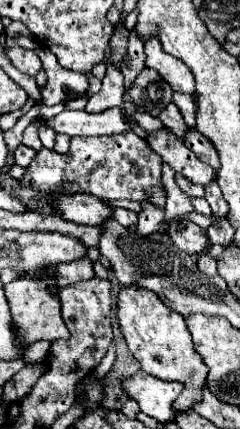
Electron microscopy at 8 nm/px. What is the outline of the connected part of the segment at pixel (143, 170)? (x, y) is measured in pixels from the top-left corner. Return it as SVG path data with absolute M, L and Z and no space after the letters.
M128 131L110 137L74 137L66 155L58 155L52 149L42 149L28 165L20 183L46 195L90 193L96 197L104 195L104 199L110 201L150 201L154 207L164 209L166 193L160 185L160 171L162 159L144 143L142 137Z

